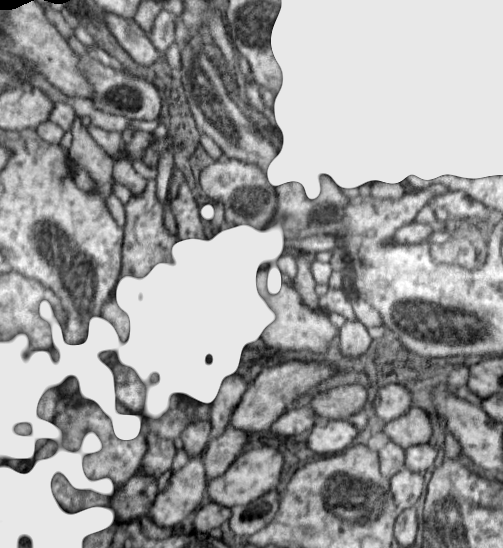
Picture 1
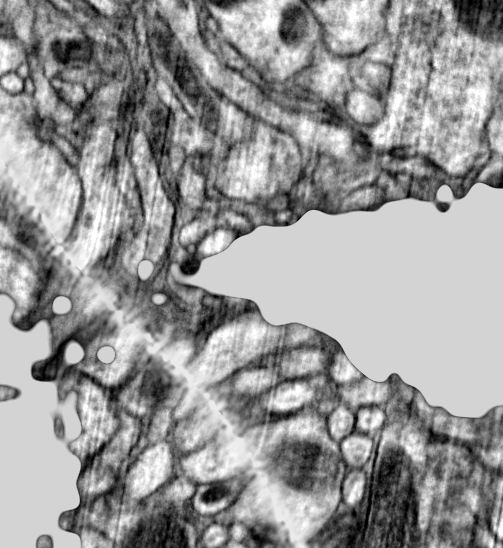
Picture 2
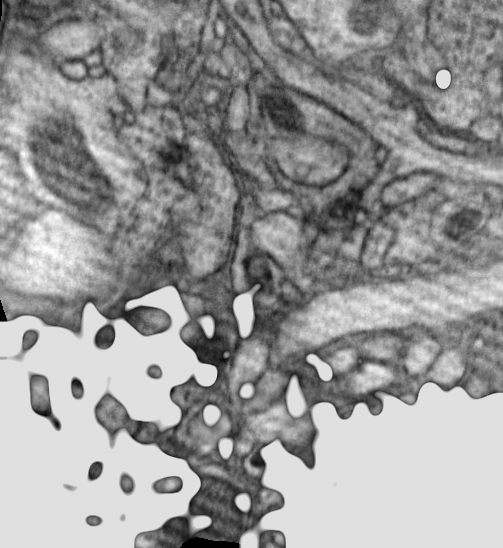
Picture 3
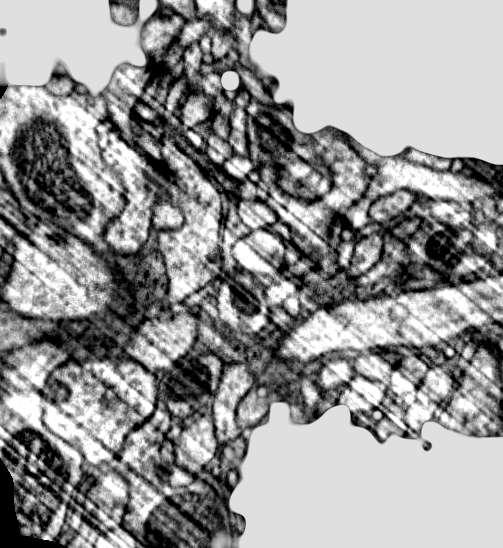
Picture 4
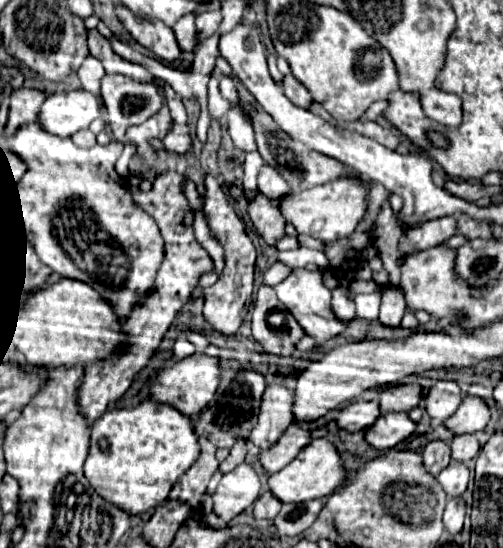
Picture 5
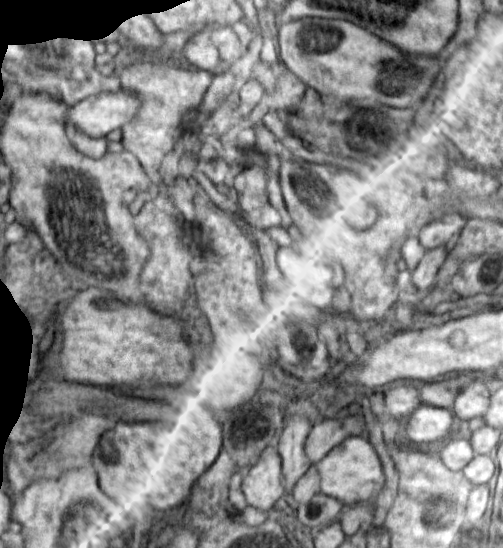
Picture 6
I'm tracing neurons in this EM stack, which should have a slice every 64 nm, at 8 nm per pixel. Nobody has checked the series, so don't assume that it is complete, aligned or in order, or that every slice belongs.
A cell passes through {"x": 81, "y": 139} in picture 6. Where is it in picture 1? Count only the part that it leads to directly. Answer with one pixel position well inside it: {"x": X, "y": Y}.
{"x": 52, "y": 134}

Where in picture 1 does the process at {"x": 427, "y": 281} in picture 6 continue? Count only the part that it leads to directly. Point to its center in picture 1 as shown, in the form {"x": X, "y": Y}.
{"x": 354, "y": 338}

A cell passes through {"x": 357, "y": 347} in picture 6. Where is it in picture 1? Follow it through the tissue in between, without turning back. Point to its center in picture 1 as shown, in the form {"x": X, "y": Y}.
{"x": 282, "y": 322}

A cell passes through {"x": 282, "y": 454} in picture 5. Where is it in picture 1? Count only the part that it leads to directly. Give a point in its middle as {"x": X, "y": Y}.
{"x": 225, "y": 449}

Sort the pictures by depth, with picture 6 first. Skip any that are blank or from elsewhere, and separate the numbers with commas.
6, 4, 3, 5, 2, 1

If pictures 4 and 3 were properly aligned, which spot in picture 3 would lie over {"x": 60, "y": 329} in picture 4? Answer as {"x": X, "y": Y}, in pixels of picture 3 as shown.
{"x": 75, "y": 312}

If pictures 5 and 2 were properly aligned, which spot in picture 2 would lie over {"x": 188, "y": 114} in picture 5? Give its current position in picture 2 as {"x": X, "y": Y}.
{"x": 116, "y": 66}

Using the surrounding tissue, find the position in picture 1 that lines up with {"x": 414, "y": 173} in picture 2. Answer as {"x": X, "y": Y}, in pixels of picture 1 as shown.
{"x": 455, "y": 208}

